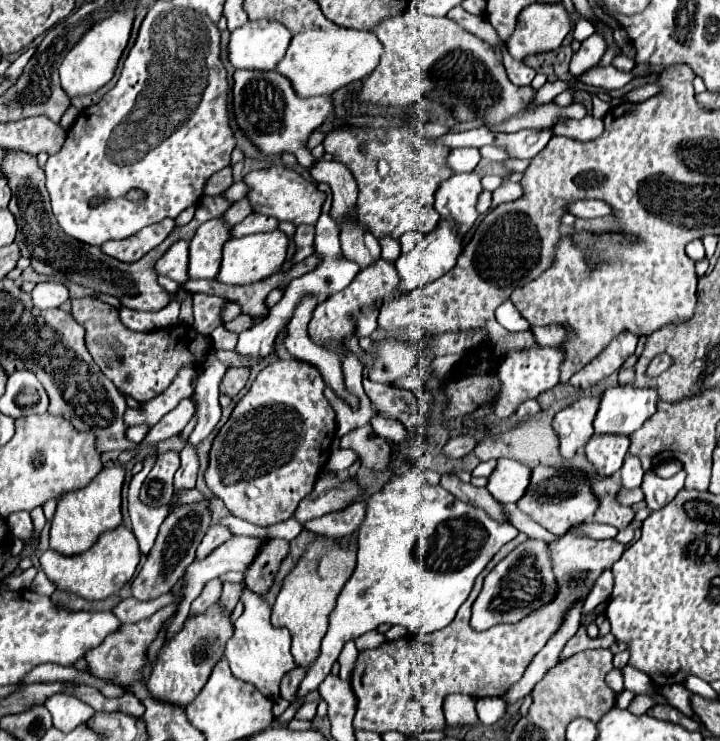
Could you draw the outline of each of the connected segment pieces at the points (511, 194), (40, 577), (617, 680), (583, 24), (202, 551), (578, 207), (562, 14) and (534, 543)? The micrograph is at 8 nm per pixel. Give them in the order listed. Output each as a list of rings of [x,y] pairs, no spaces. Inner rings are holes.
[[[502,183],[494,193],[492,193],[492,205],[496,207],[496,205],[500,205],[500,203],[504,203],[504,201],[516,201],[516,199],[520,199],[524,195],[524,189],[522,189],[522,185],[518,185],[518,183]]]
[[[38,571],[38,575],[32,581],[32,591],[42,593],[42,595],[52,595],[56,591],[56,585],[42,571]]]
[[[612,669],[612,671],[606,675],[606,683],[608,683],[608,687],[610,687],[612,691],[616,691],[616,693],[624,691],[624,679],[622,679],[622,675],[620,675],[618,669]]]
[[[578,19],[578,21],[574,23],[574,39],[576,39],[578,43],[582,43],[584,39],[588,39],[592,33],[594,33],[594,25],[592,25],[590,21]]]
[[[212,525],[208,529],[208,533],[204,535],[202,543],[198,545],[196,549],[196,559],[204,559],[206,555],[210,555],[218,545],[222,545],[224,541],[228,541],[232,535],[230,531],[226,531],[226,527],[220,527],[220,525]]]
[[[574,201],[566,207],[568,213],[572,213],[574,217],[582,217],[582,219],[588,219],[588,217],[604,217],[604,215],[610,215],[612,209],[604,203],[604,201]]]
[[[562,1],[532,3],[518,17],[514,37],[506,43],[508,53],[522,61],[528,55],[558,49],[572,29],[572,19]]]
[[[528,539],[514,547],[484,579],[482,593],[472,605],[472,629],[486,631],[498,623],[518,623],[530,613],[542,609],[558,595],[558,583],[552,573],[552,561],[548,543],[540,539]]]

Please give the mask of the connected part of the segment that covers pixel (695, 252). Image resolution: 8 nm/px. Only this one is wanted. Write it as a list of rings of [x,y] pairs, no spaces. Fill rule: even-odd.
[[[698,239],[698,241],[692,241],[692,243],[686,247],[686,255],[688,255],[694,263],[702,261],[702,259],[704,259],[704,245],[702,245],[702,241],[700,241],[700,239]]]

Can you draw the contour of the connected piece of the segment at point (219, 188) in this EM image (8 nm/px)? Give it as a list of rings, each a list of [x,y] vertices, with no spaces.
[[[226,167],[208,179],[204,187],[204,195],[222,195],[230,185],[232,185],[232,171],[230,167]]]

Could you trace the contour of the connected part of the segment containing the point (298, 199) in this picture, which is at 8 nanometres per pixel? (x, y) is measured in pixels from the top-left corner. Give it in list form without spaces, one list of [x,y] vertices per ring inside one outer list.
[[[274,165],[274,167],[268,167],[268,169],[248,173],[244,177],[244,181],[250,185],[248,199],[250,199],[256,213],[276,217],[278,221],[294,221],[296,225],[318,221],[326,195],[316,187],[316,183],[306,181],[294,169],[288,169],[284,165],[278,165],[278,167]]]

